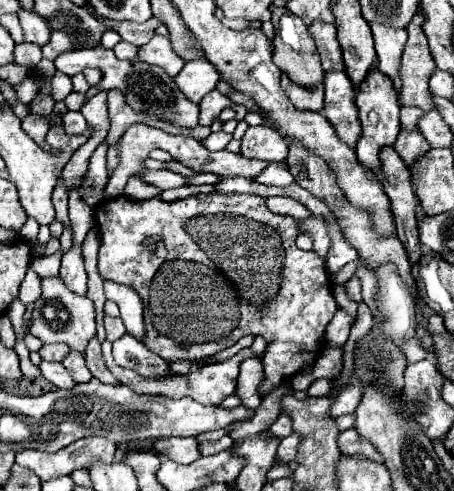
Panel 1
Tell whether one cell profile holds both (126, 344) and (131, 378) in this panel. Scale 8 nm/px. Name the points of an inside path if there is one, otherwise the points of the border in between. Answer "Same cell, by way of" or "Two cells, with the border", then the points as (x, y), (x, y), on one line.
Two cells, with the border (113, 343), (113, 357), (118, 366), (136, 370), (136, 372), (139, 372), (146, 378), (155, 378), (156, 376), (165, 376), (171, 373)

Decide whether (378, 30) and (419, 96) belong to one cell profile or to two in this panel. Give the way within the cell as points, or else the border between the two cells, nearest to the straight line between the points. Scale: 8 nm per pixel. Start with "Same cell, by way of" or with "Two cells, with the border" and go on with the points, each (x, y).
Two cells, with the border (399, 91), (401, 88), (399, 67), (402, 52), (404, 51), (404, 46), (407, 42), (407, 29)

